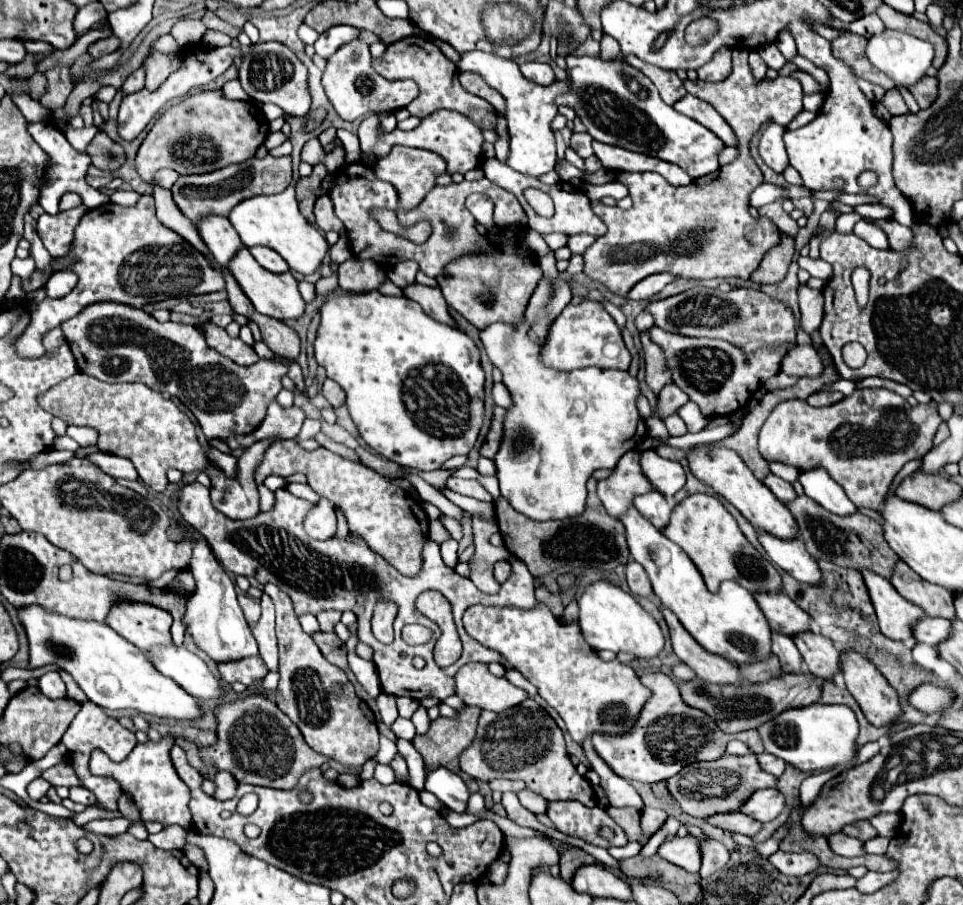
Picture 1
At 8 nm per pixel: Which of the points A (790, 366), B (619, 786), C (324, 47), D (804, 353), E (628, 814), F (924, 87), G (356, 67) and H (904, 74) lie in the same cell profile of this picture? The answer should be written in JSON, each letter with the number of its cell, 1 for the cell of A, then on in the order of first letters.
{"A":1,"B":2,"C":3,"D":1,"E":4,"F":5,"G":6,"H":7}

